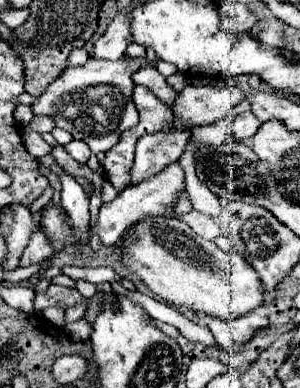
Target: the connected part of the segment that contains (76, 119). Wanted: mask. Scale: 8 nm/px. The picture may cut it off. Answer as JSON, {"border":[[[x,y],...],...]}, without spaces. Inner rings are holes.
{"border":[[[145,56],[141,58],[121,58],[115,62],[109,60],[87,60],[85,66],[67,68],[49,88],[35,98],[31,110],[35,116],[49,116],[55,120],[57,128],[63,128],[73,134],[73,138],[83,140],[93,154],[107,152],[113,148],[123,130],[137,124],[139,116],[133,104],[133,74],[137,68],[155,66]]]}

